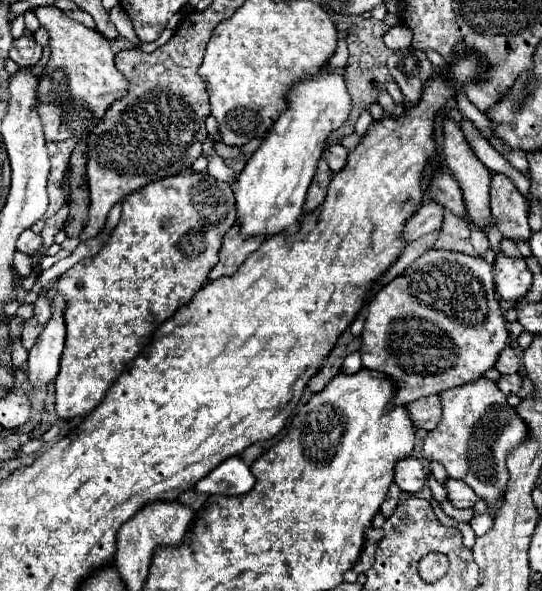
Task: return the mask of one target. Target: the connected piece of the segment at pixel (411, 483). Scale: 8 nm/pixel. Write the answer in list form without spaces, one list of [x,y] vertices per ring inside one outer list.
[[[407,456],[395,464],[395,482],[403,492],[419,492],[425,484],[425,472],[415,456]]]

